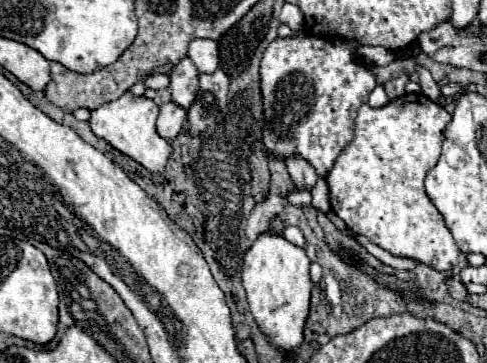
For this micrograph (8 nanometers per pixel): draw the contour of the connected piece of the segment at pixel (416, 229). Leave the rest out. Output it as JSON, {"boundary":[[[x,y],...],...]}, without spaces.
{"boundary":[[[421,92],[405,94],[381,108],[371,108],[369,104],[363,104],[355,118],[355,140],[339,154],[335,166],[325,178],[329,184],[331,208],[345,222],[347,228],[351,228],[355,234],[365,236],[369,242],[381,246],[393,256],[413,258],[439,272],[447,272],[457,266],[459,248],[451,232],[447,230],[443,216],[425,194],[423,180],[427,170],[431,170],[441,156],[441,144],[445,140],[445,126],[449,120],[451,116],[447,114],[447,110],[431,102]]]}

